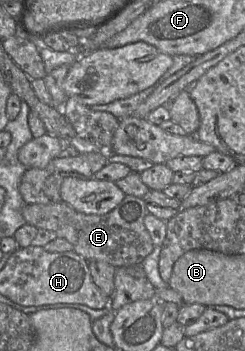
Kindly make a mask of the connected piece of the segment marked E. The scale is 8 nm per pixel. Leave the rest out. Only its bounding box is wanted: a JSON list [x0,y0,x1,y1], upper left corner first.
[21,195,154,267]

